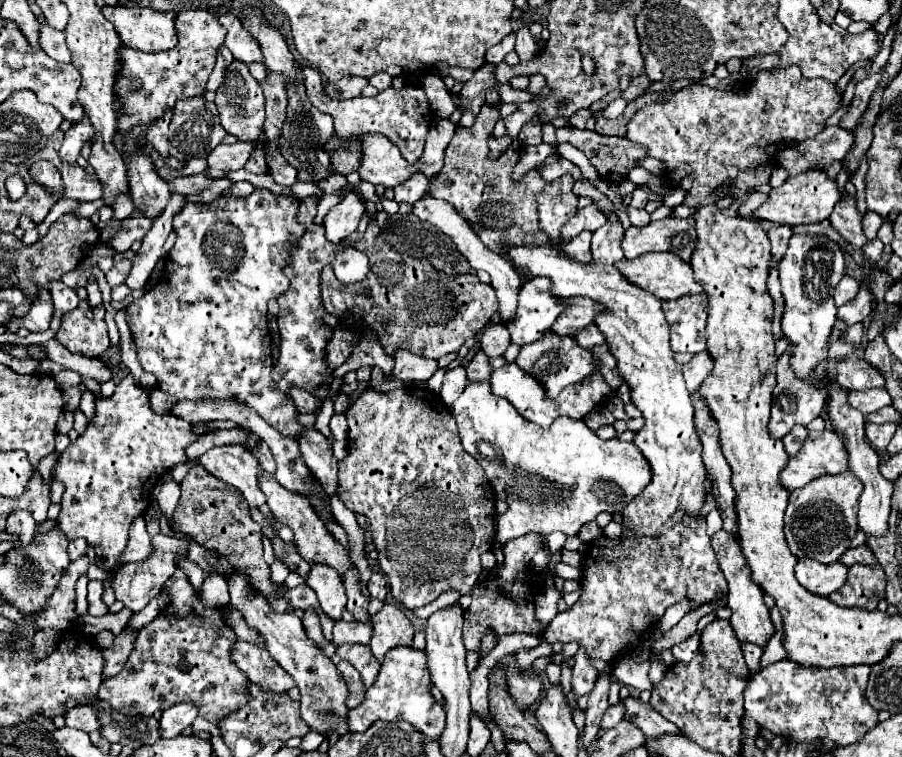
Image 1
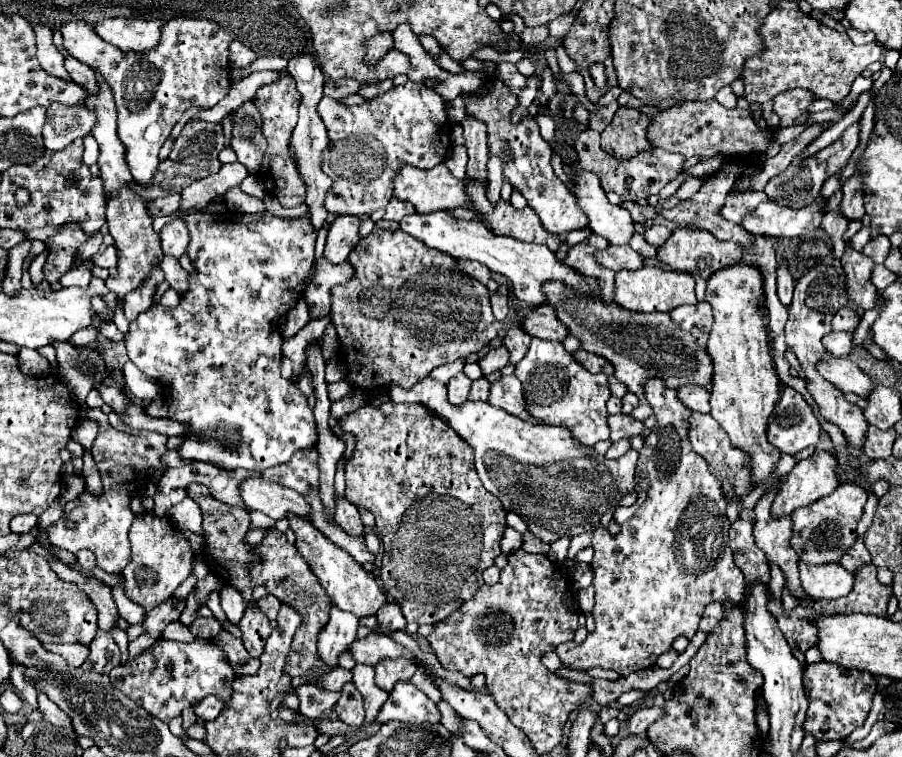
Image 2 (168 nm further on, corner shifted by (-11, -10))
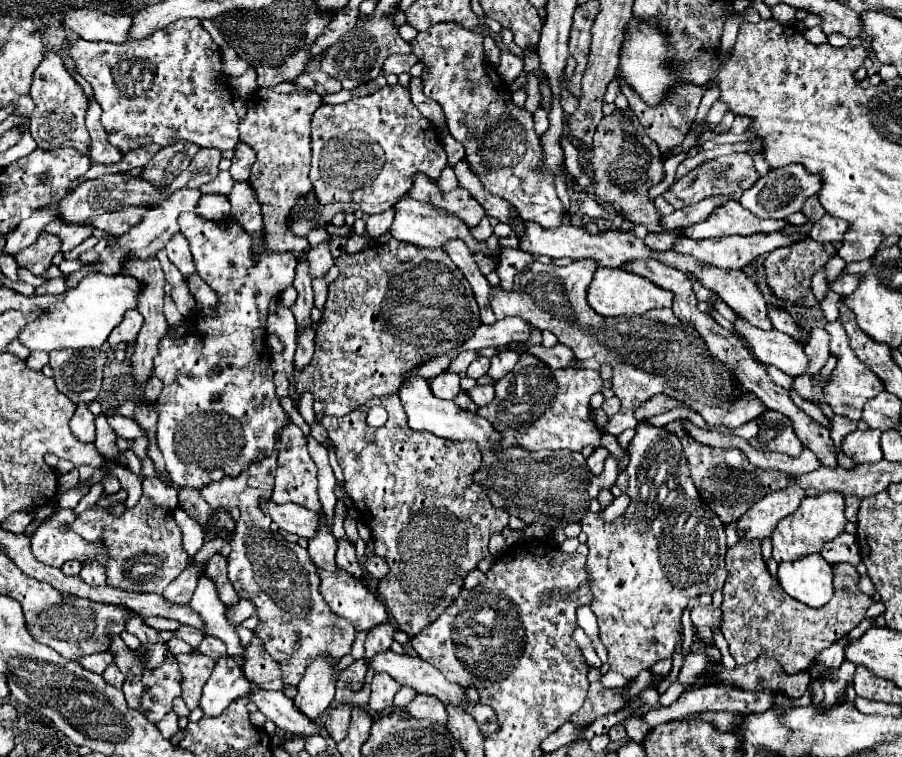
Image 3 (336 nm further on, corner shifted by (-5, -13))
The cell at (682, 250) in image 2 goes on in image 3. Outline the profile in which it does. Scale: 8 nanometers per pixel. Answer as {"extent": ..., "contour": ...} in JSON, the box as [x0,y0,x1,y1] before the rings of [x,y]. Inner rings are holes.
{"extent":[673,232,805,270],"contour":[[[771,232],[771,234],[755,234],[755,236],[725,236],[725,238],[707,238],[707,240],[691,240],[687,236],[681,236],[675,244],[673,250],[683,252],[683,254],[691,254],[697,260],[705,262],[705,264],[713,264],[717,268],[729,268],[729,270],[737,270],[747,266],[749,262],[753,262],[755,258],[779,248],[779,246],[791,246],[799,240],[803,240],[805,234],[783,234],[783,232]]]}

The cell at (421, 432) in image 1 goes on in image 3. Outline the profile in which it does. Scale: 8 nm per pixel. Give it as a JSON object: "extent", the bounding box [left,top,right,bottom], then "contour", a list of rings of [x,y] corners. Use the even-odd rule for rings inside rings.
{"extent":[323,394,509,636],"contour":[[[397,394],[367,400],[363,406],[341,418],[323,416],[323,426],[335,446],[337,462],[343,468],[345,492],[357,506],[361,520],[371,528],[375,554],[385,558],[391,568],[387,578],[377,584],[379,596],[399,624],[399,630],[417,636],[457,598],[465,574],[489,554],[487,542],[491,534],[501,532],[503,526],[509,524],[509,514],[503,508],[495,508],[483,488],[473,482],[473,472],[481,466],[479,446],[475,446],[475,442],[451,442],[427,432],[411,430]],[[373,404],[379,404],[389,412],[389,420],[381,428],[371,428],[365,422],[367,410]]]}

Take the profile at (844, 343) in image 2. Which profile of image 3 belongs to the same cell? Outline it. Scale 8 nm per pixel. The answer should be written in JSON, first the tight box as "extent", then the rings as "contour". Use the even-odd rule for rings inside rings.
{"extent":[805,328,829,376],"contour":[[[825,328],[811,330],[811,340],[805,346],[805,354],[809,358],[807,376],[815,376],[829,358],[829,334]]]}

